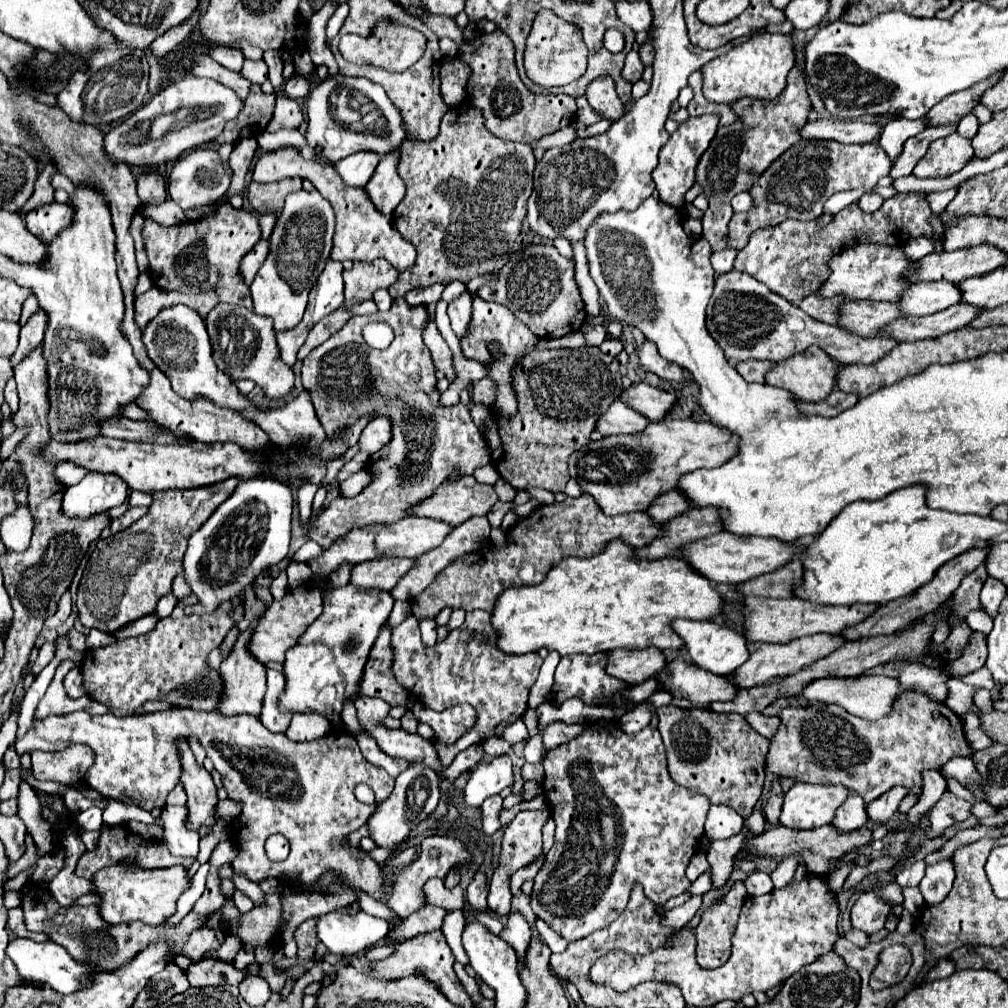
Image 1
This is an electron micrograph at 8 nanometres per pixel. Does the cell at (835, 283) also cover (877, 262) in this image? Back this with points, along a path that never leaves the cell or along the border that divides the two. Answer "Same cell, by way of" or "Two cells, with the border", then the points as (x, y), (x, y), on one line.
Same cell, by way of (873, 267)

